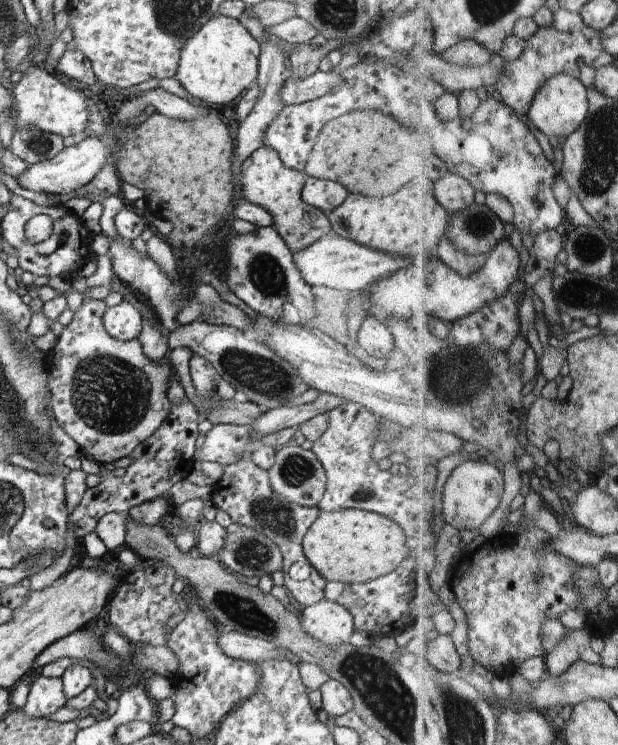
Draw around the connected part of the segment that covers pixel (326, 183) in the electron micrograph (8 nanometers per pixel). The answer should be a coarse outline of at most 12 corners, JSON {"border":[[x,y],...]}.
{"border":[[308,176],[301,197],[327,214],[346,200],[340,183]]}

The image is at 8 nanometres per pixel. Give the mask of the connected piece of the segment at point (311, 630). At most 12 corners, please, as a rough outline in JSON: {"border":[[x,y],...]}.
{"border":[[326,598],[300,616],[304,632],[330,646],[356,631],[351,612]]}

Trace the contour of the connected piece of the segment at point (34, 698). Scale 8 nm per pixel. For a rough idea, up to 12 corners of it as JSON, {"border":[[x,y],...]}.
{"border":[[41,675],[20,709],[45,717],[66,702],[62,679]]}

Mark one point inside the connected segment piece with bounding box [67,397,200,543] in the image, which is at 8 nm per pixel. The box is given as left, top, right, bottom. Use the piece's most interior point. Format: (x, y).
(167, 456)

